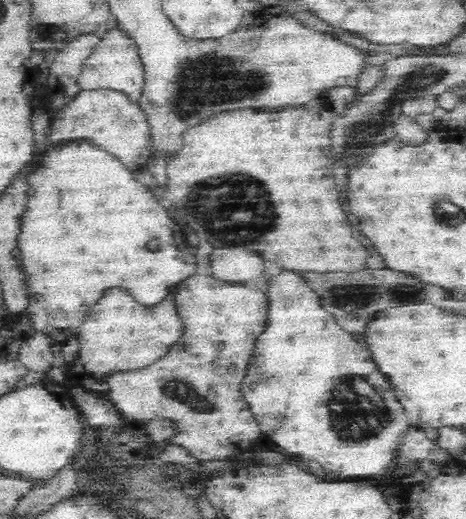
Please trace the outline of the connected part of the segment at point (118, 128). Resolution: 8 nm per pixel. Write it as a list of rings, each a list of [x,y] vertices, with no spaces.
[[[112,89],[81,91],[74,96],[70,103],[61,107],[51,116],[52,133],[48,136],[49,147],[58,147],[68,142],[77,140],[86,140],[94,147],[112,153],[122,165],[126,165],[128,169],[138,169],[140,165],[146,163],[150,151],[148,151],[148,123],[144,121],[144,113],[132,103],[123,93]]]

